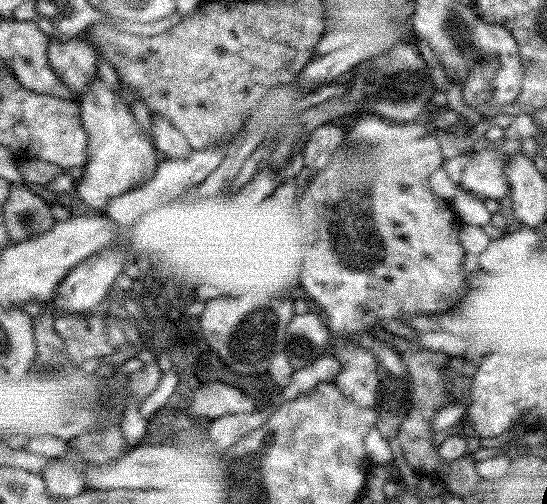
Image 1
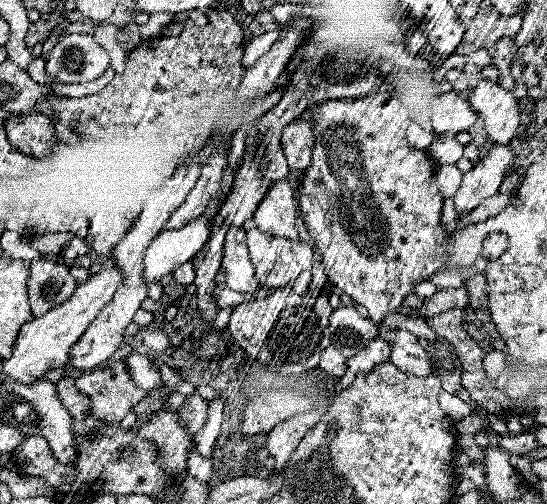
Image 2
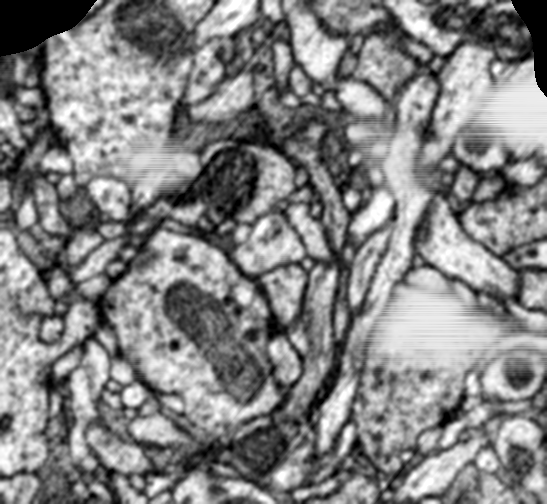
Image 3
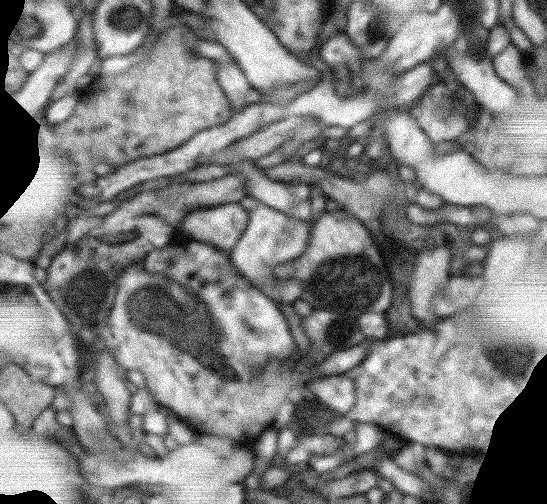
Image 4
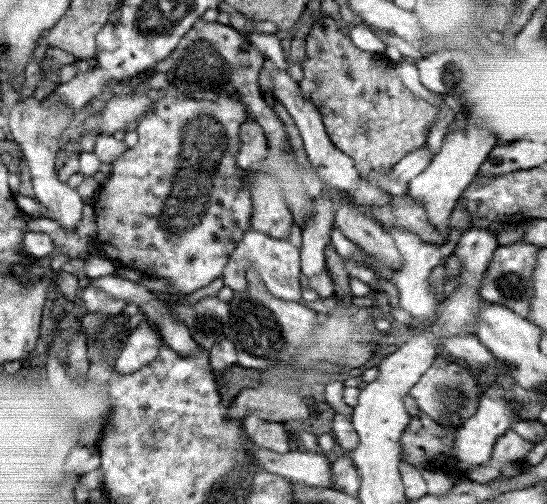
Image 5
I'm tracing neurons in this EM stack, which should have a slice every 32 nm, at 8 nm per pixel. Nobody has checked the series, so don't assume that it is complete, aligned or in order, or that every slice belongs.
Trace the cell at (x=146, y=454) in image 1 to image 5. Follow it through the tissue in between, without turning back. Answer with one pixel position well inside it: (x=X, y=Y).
(x=312, y=468)

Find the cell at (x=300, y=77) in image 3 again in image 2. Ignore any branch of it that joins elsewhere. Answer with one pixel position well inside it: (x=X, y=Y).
(x=193, y=413)

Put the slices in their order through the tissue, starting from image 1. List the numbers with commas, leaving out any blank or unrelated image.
1, 2, 3, 4, 5

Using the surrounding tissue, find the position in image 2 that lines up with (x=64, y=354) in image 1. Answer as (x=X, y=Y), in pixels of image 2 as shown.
(x=98, y=409)

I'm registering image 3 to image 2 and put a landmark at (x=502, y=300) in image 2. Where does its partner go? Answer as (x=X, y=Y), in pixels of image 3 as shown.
(x=29, y=286)

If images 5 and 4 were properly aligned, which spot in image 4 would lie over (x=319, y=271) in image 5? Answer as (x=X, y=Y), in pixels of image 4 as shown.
(x=285, y=191)

